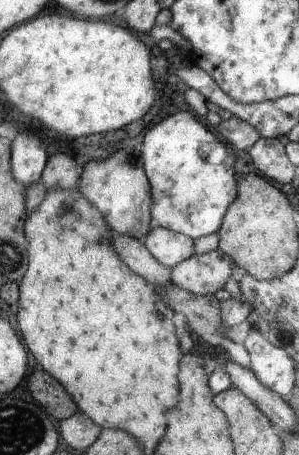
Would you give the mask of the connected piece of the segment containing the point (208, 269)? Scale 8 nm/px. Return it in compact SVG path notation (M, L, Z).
M219 249L195 254L171 268L171 281L196 295L214 296L232 278L232 260Z

